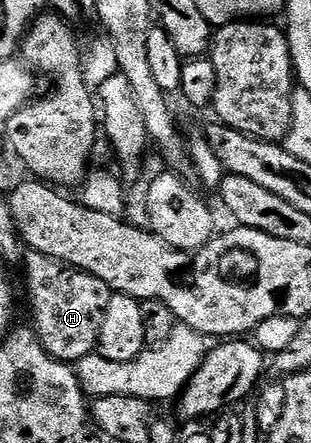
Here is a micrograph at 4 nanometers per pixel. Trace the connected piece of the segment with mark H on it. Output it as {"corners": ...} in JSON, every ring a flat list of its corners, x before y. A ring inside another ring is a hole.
{"corners":[[29,253,25,257,25,264,28,294,34,298,32,322,40,343,48,354,60,362,74,364,93,353,112,295,106,282,65,266,63,262,54,261,45,254]]}

